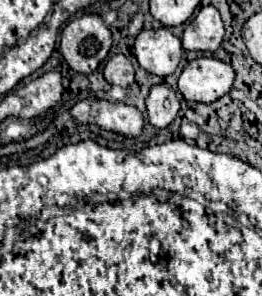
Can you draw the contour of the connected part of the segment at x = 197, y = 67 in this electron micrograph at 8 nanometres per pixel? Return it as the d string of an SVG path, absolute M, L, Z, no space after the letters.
M216 58L190 60L178 78L178 90L186 100L192 102L216 102L222 98L234 82L234 70Z

